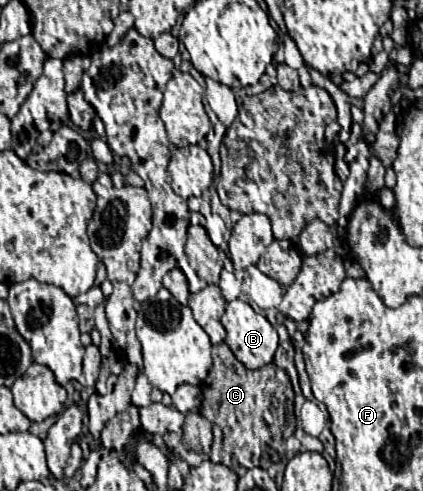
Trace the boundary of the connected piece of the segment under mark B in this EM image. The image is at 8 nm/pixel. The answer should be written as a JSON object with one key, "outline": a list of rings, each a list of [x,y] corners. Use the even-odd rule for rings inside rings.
{"outline":[[[233,299],[227,303],[227,309],[221,317],[221,323],[227,331],[225,343],[231,347],[233,355],[247,367],[247,369],[259,369],[267,363],[273,361],[273,355],[277,351],[279,345],[279,337],[277,331],[273,329],[273,325],[261,315],[257,313],[249,303],[241,301],[241,299]]]}

